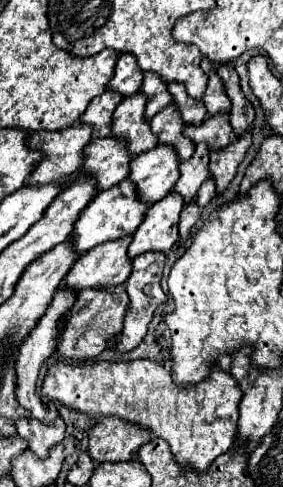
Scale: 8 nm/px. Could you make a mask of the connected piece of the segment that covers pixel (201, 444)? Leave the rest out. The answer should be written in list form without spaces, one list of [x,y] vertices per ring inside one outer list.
[[[154,359],[54,363],[48,367],[48,373],[42,385],[42,395],[50,401],[60,401],[76,411],[82,411],[94,419],[116,415],[128,421],[136,421],[142,427],[146,427],[152,435],[166,439],[178,463],[192,465],[198,471],[208,469],[218,455],[226,453],[236,443],[238,405],[242,399],[236,379],[218,365],[212,365],[208,379],[194,385],[178,385],[172,381],[172,371]]]

